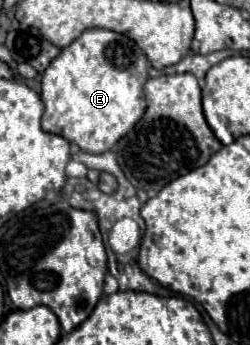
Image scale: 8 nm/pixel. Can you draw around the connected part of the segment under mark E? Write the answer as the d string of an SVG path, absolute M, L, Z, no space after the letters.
M87 29L75 39L69 47L61 49L61 53L51 61L41 81L41 101L45 105L45 113L41 119L41 127L49 133L61 135L67 141L79 145L87 153L105 153L109 151L123 135L135 127L135 123L143 117L147 103L143 85L147 81L147 57L145 53L125 35L109 31L109 29Z

